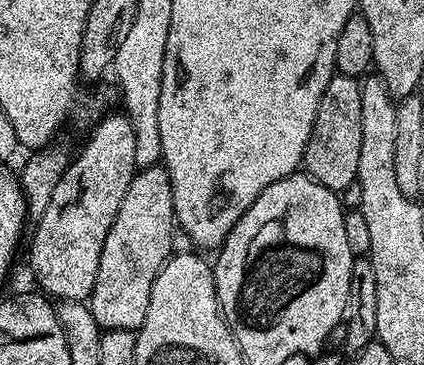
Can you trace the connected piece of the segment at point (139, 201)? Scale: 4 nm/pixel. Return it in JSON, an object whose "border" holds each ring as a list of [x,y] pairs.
{"border":[[[161,164],[153,165],[147,169],[138,169],[132,183],[128,183],[128,192],[124,194],[124,203],[120,203],[120,211],[116,211],[116,219],[108,231],[108,239],[104,239],[104,251],[100,251],[100,271],[96,271],[96,287],[92,287],[92,295],[88,302],[99,329],[103,331],[107,329],[132,329],[136,331],[141,327],[148,315],[148,299],[152,295],[152,283],[158,272],[164,267],[166,260],[174,253],[175,232],[176,218],[174,216],[174,204],[172,203],[172,183],[168,171]]]}

